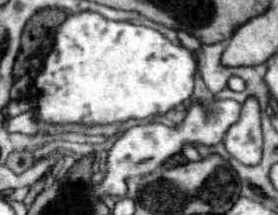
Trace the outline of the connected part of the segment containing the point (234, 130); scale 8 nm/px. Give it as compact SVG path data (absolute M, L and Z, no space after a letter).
M248 98L242 104L240 120L228 128L224 138L226 150L232 158L246 166L254 166L262 158L262 128L260 128L260 104L256 98Z

